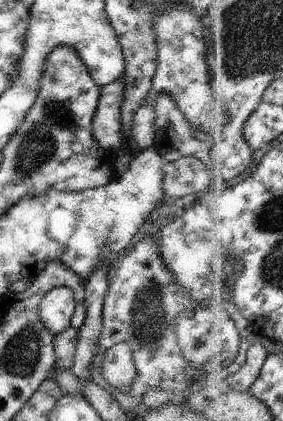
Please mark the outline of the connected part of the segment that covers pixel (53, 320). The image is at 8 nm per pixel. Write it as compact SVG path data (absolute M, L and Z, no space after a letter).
M64 286L54 288L41 302L38 318L55 336L66 330L75 312L74 292Z

